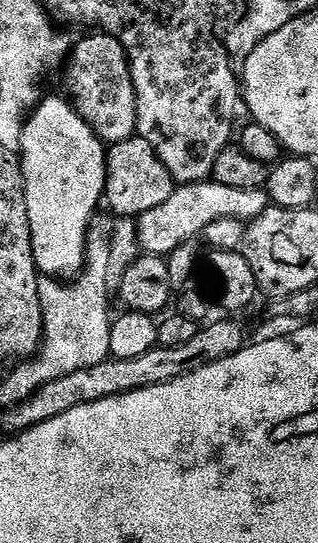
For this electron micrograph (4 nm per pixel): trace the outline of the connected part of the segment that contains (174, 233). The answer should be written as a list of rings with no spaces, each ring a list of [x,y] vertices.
[[[214,179],[204,180],[202,184],[181,184],[176,187],[173,194],[169,194],[166,202],[161,202],[161,206],[157,206],[153,210],[145,210],[145,214],[137,217],[139,247],[146,255],[166,258],[173,250],[177,250],[177,246],[190,244],[196,238],[202,237],[205,226],[210,226],[212,222],[217,222],[221,218],[237,218],[244,222],[250,222],[267,211],[268,207],[267,194],[262,188],[237,190],[233,186],[221,186],[215,183]]]

